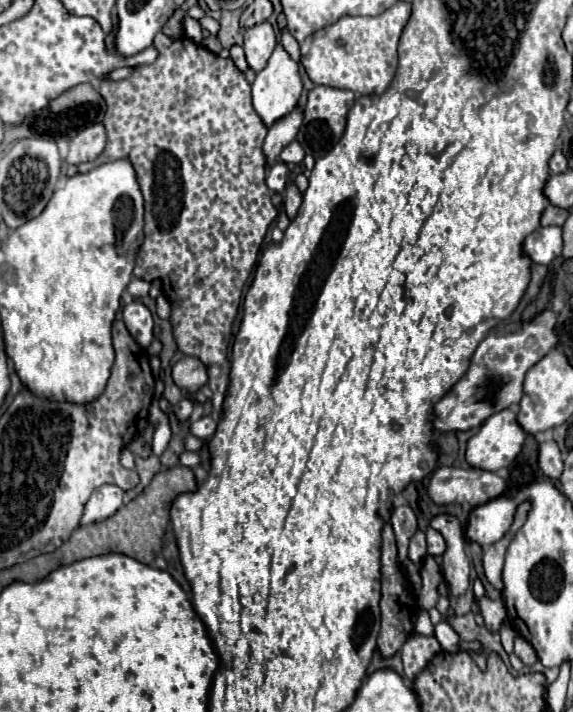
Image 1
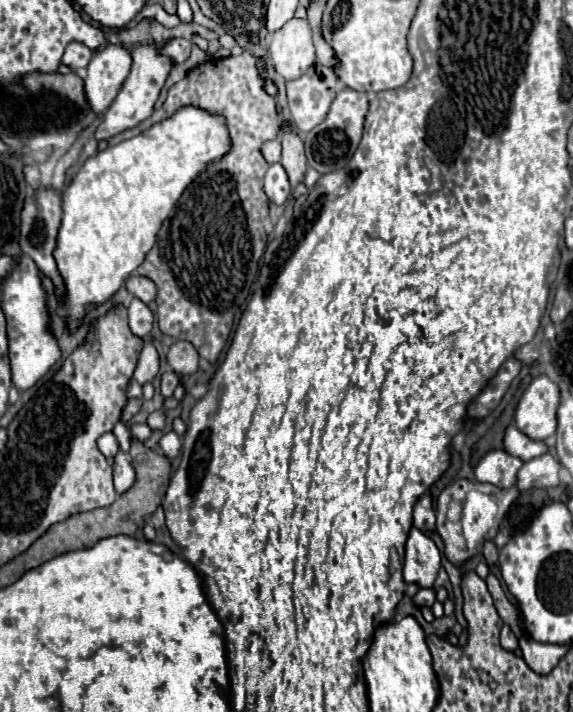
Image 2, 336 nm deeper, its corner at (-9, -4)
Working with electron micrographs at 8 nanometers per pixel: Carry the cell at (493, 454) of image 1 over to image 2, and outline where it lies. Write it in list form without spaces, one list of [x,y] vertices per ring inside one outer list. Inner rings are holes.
[[[494,449],[488,451],[476,465],[476,479],[482,483],[492,483],[496,487],[512,487],[520,467],[522,459],[510,455],[504,449]]]

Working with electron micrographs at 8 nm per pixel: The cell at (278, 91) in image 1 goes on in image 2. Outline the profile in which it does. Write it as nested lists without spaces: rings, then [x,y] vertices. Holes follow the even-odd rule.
[[[290,19],[270,39],[270,59],[284,81],[294,81],[314,65],[314,43],[304,19]]]

